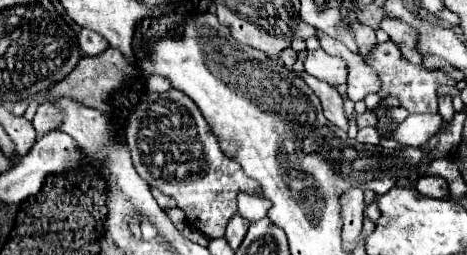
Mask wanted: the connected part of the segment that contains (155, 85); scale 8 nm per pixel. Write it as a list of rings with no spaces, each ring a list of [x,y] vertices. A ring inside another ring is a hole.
[[[149,75],[145,81],[145,91],[169,91],[171,85],[161,75]]]

